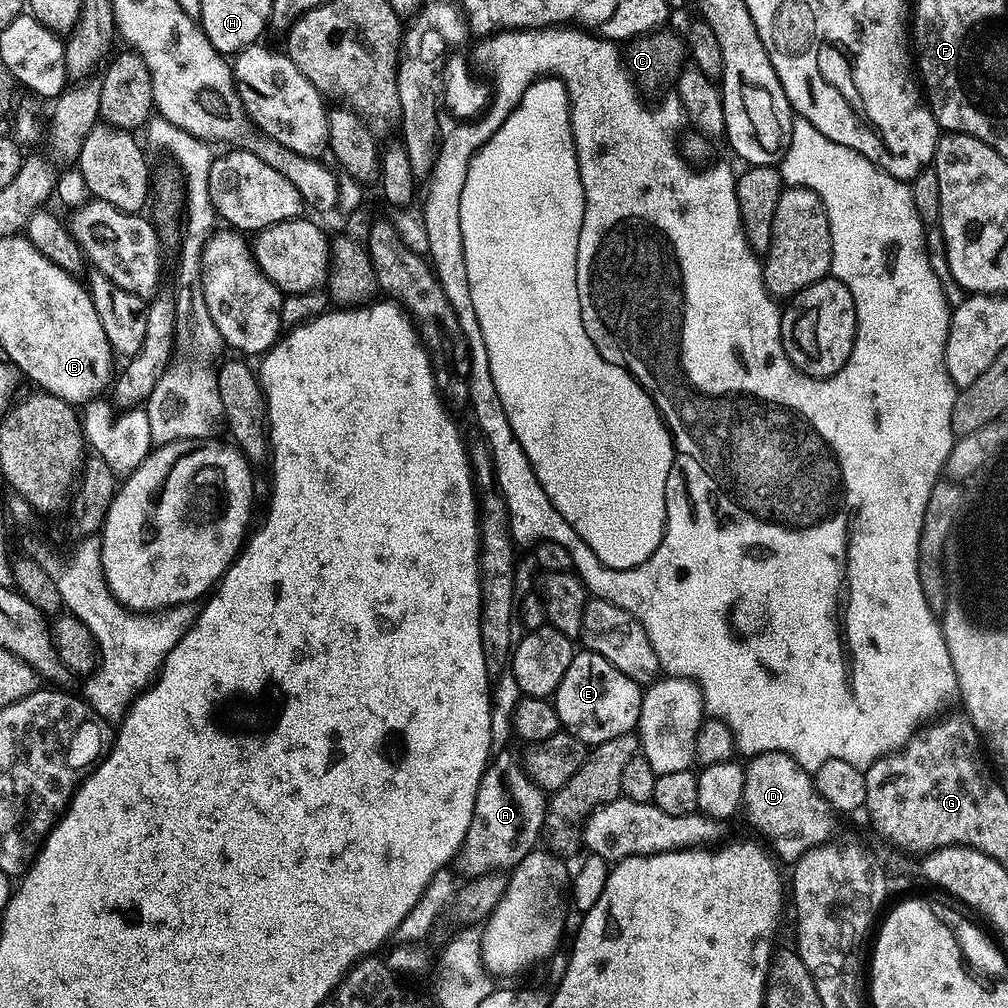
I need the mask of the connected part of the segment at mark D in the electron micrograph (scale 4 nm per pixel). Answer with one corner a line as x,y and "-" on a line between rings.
757,752
744,764
743,811
772,843
771,851
789,862
797,861
812,847
833,835
837,817
826,798
819,795
813,777
785,752

